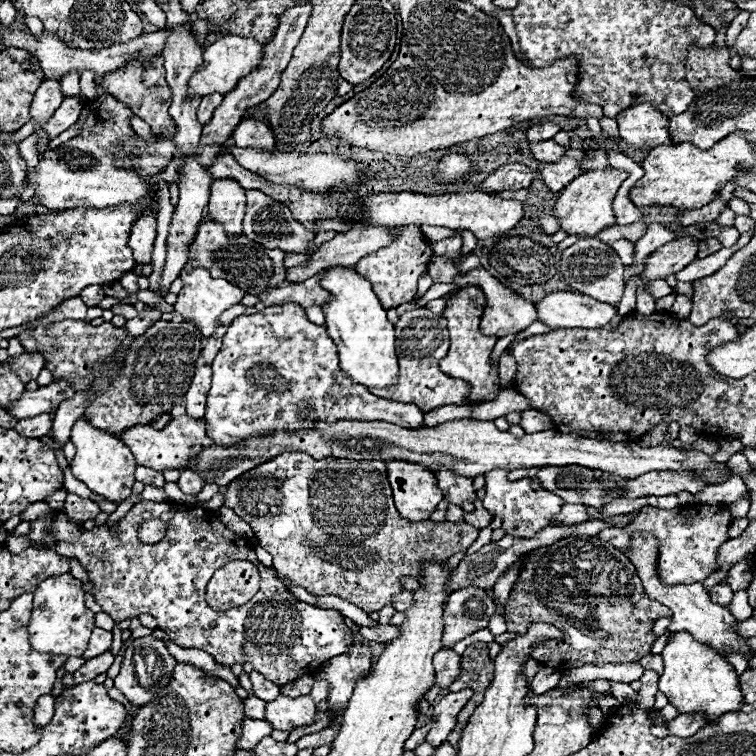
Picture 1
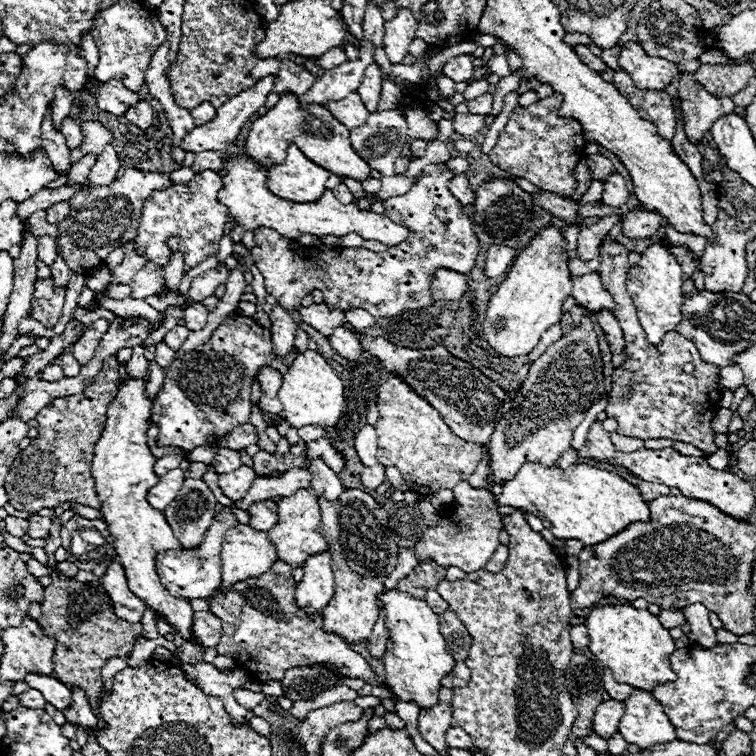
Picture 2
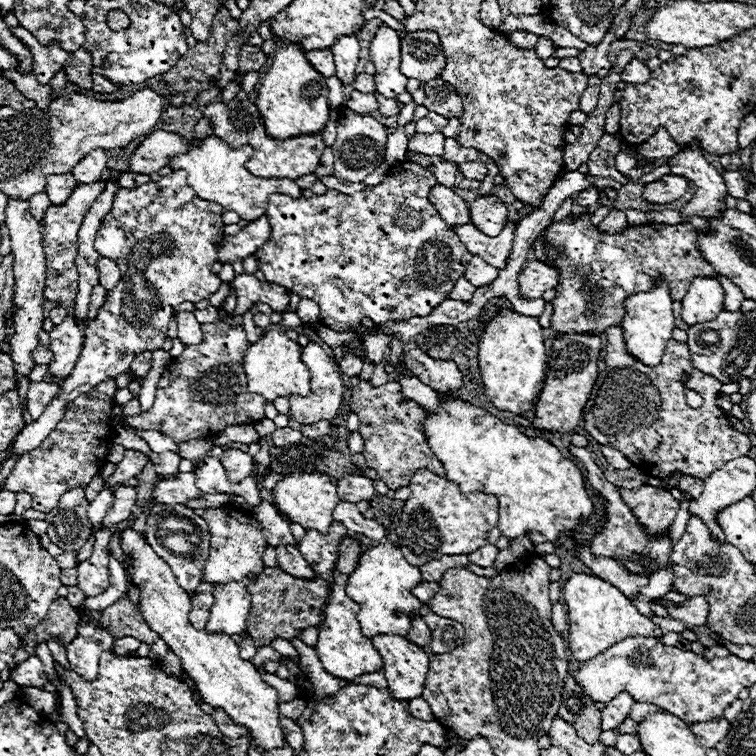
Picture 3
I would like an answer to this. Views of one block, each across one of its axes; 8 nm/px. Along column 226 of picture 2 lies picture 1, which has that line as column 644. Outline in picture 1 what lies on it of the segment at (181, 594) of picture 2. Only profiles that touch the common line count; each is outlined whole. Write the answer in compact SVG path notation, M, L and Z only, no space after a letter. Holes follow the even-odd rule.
M694 504L694 506L680 506L670 512L660 510L660 508L642 508L634 522L630 522L624 528L606 528L598 534L600 540L610 542L612 546L624 550L630 544L630 534L632 532L652 532L660 540L660 554L658 554L658 572L664 584L692 584L692 582L704 582L712 572L718 570L718 548L730 540L728 528L730 528L732 516L724 506L708 506L708 504Z

